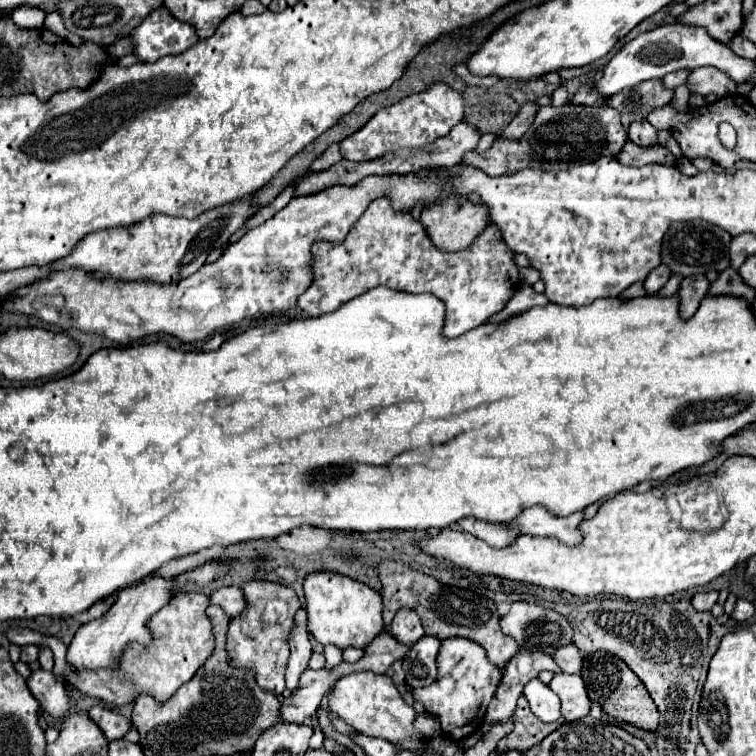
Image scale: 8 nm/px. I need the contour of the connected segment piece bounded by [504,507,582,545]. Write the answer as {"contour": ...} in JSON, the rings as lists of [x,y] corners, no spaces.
{"contour":[[[530,507],[522,511],[522,515],[518,515],[514,521],[504,523],[504,527],[510,527],[520,535],[524,533],[534,537],[552,537],[564,545],[576,545],[582,539],[578,531],[580,521],[582,513],[572,513],[568,517],[554,517],[544,507]]]}

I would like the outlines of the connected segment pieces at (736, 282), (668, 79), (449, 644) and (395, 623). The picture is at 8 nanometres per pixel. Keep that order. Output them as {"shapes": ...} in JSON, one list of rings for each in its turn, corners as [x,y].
{"shapes":[[[[726,269],[724,273],[720,273],[718,279],[710,285],[708,295],[714,295],[714,297],[718,297],[718,295],[732,295],[732,297],[746,299],[748,305],[752,305],[752,301],[754,301],[752,287],[748,287],[734,269],[732,271]]],[[[674,71],[674,73],[668,73],[668,75],[662,79],[662,83],[664,83],[666,89],[676,89],[676,87],[684,85],[688,73],[690,73],[690,71]]],[[[446,639],[440,645],[438,655],[438,679],[424,689],[412,689],[416,701],[426,707],[426,713],[432,713],[442,727],[442,733],[452,741],[462,741],[470,733],[474,733],[484,715],[486,707],[498,689],[500,673],[486,659],[486,651],[478,647],[478,643],[470,643],[468,639]]],[[[400,609],[390,623],[390,633],[400,643],[410,645],[410,643],[416,643],[424,635],[424,629],[422,629],[420,617],[412,609]]]]}

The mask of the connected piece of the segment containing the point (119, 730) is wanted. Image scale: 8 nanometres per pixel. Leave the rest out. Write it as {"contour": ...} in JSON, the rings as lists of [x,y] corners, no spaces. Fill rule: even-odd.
{"contour":[[[100,707],[100,711],[92,709],[88,715],[102,729],[102,733],[106,735],[108,741],[122,739],[124,733],[130,729],[130,723],[120,713],[114,713],[110,709],[104,709],[104,707]]]}

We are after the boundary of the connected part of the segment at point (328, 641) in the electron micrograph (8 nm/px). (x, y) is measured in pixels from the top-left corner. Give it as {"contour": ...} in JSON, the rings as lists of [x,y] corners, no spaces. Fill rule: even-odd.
{"contour":[[[310,573],[304,581],[310,633],[322,645],[368,647],[384,629],[382,597],[368,585],[336,573]]]}

